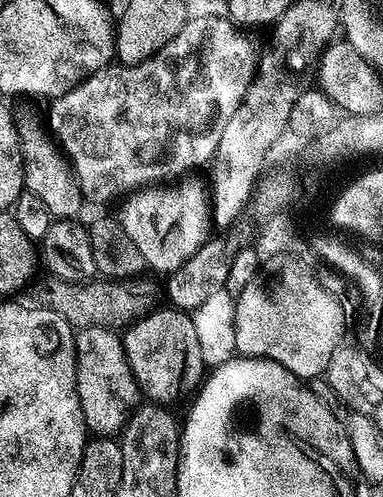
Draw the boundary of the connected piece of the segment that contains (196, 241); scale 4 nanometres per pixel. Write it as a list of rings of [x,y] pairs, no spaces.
[[[181,188],[178,192],[161,192],[165,190],[141,190],[128,201],[129,206],[119,213],[121,225],[127,230],[127,236],[139,246],[146,265],[157,272],[168,274],[179,270],[195,250],[199,250],[210,239],[211,232],[211,200],[201,188]]]

